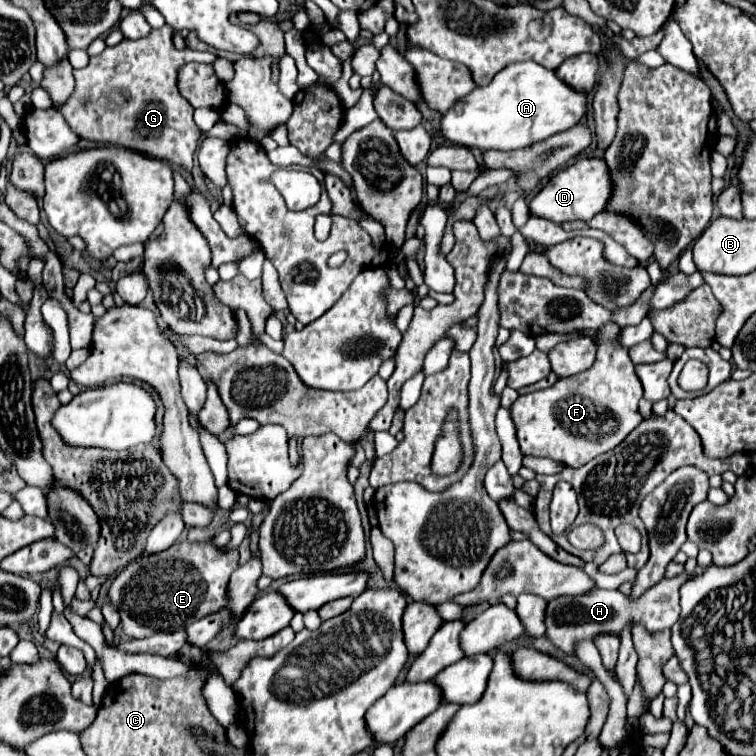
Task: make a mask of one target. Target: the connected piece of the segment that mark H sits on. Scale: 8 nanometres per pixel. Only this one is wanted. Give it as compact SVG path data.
M680 573L674 579L664 577L662 581L658 581L650 589L646 589L640 597L624 595L618 589L608 591L608 589L600 589L600 587L594 587L582 595L560 595L560 597L548 601L548 605L546 605L546 613L544 613L546 637L550 639L550 643L556 649L564 651L566 655L574 655L576 643L594 641L598 635L604 635L604 633L612 633L612 635L620 637L624 627L642 625L652 633L670 629L678 621L678 615L680 615L678 589L686 579L688 579L686 573Z

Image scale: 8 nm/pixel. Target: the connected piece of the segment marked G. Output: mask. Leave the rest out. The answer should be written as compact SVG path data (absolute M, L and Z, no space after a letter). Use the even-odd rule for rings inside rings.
M164 25L160 29L152 29L146 37L142 39L124 39L122 43L114 47L106 47L100 55L92 57L88 67L84 69L74 69L74 79L76 79L76 89L74 93L66 99L62 105L54 105L70 125L70 129L88 141L94 143L108 143L108 145L122 145L130 147L138 153L148 153L148 157L156 159L166 159L178 167L182 167L186 173L192 171L192 153L198 147L200 141L200 131L192 121L194 107L186 103L186 99L180 95L176 87L176 71L182 67L182 63L212 64L216 55L208 51L197 51L184 49L178 51L172 43L174 29L170 25Z

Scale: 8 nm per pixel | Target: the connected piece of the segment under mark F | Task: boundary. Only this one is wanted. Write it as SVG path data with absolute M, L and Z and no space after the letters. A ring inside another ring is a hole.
M606 323L604 327L600 327L600 345L596 361L588 371L560 379L554 387L520 395L512 403L510 411L516 423L516 437L524 455L550 457L568 467L582 467L600 453L606 453L620 445L628 437L628 433L642 423L642 415L638 413L638 401L642 399L642 383L634 371L634 365L630 363L628 351L616 341L618 331L620 327L614 323Z

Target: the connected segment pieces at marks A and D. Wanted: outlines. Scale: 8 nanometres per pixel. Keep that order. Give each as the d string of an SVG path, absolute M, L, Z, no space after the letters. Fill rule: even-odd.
M534 61L510 63L486 87L476 87L440 117L440 135L468 149L512 151L574 127L586 111L586 93L564 85L554 71Z
M578 159L566 169L558 171L530 201L530 215L552 223L590 221L598 215L610 197L610 177L604 159Z

